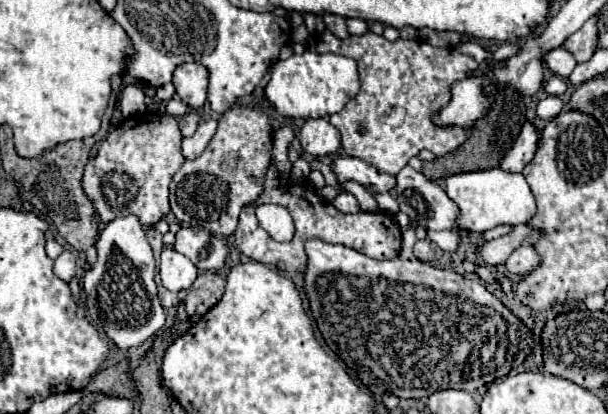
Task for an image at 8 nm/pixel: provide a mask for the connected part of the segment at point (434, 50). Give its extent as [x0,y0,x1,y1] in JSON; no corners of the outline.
[315,31,479,175]

